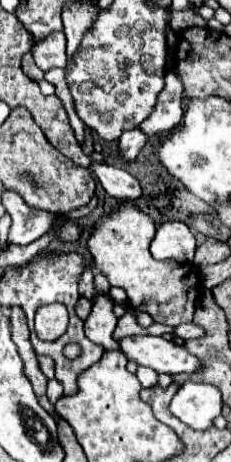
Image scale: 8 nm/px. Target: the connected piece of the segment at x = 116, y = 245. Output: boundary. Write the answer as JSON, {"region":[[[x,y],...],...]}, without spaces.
{"region":[[[128,200],[94,222],[88,236],[88,252],[92,254],[94,266],[108,278],[110,286],[120,286],[126,290],[132,310],[148,312],[156,322],[168,326],[192,322],[196,298],[202,288],[198,268],[182,266],[180,262],[154,260],[148,252],[154,230],[154,220]]]}

